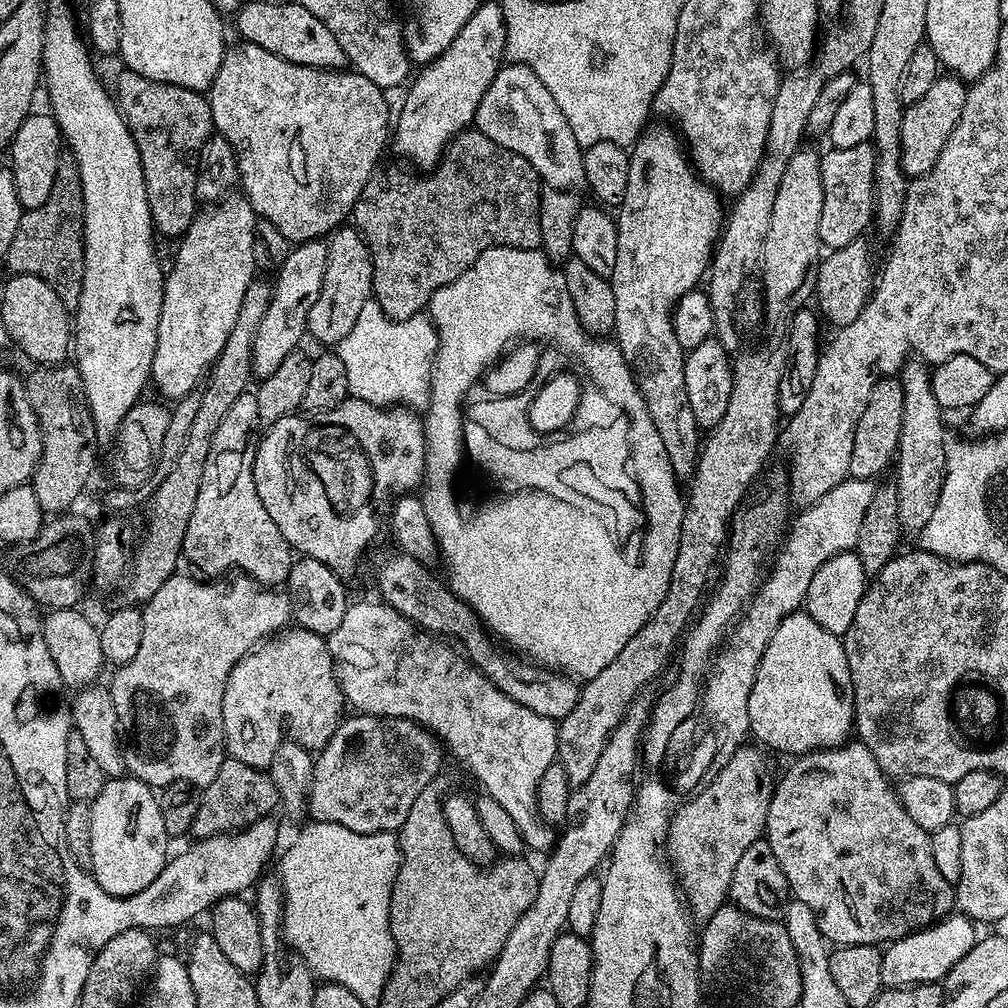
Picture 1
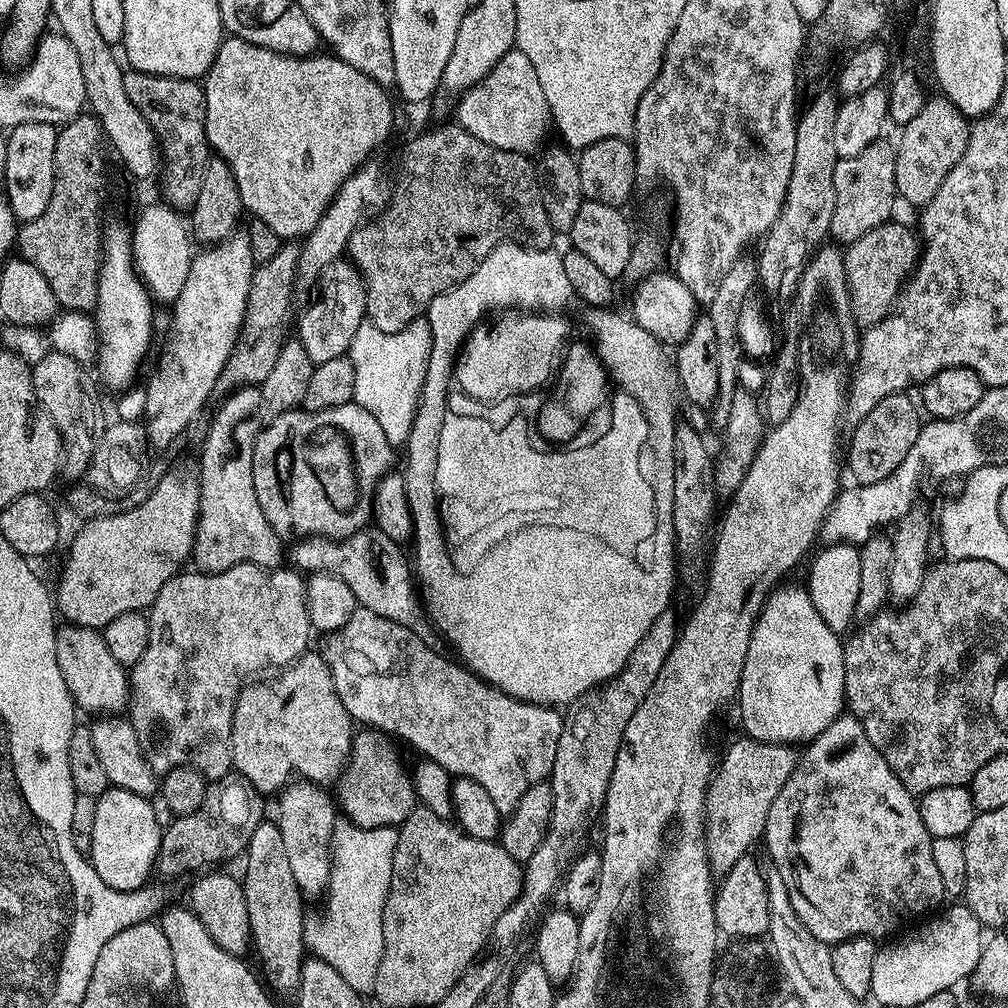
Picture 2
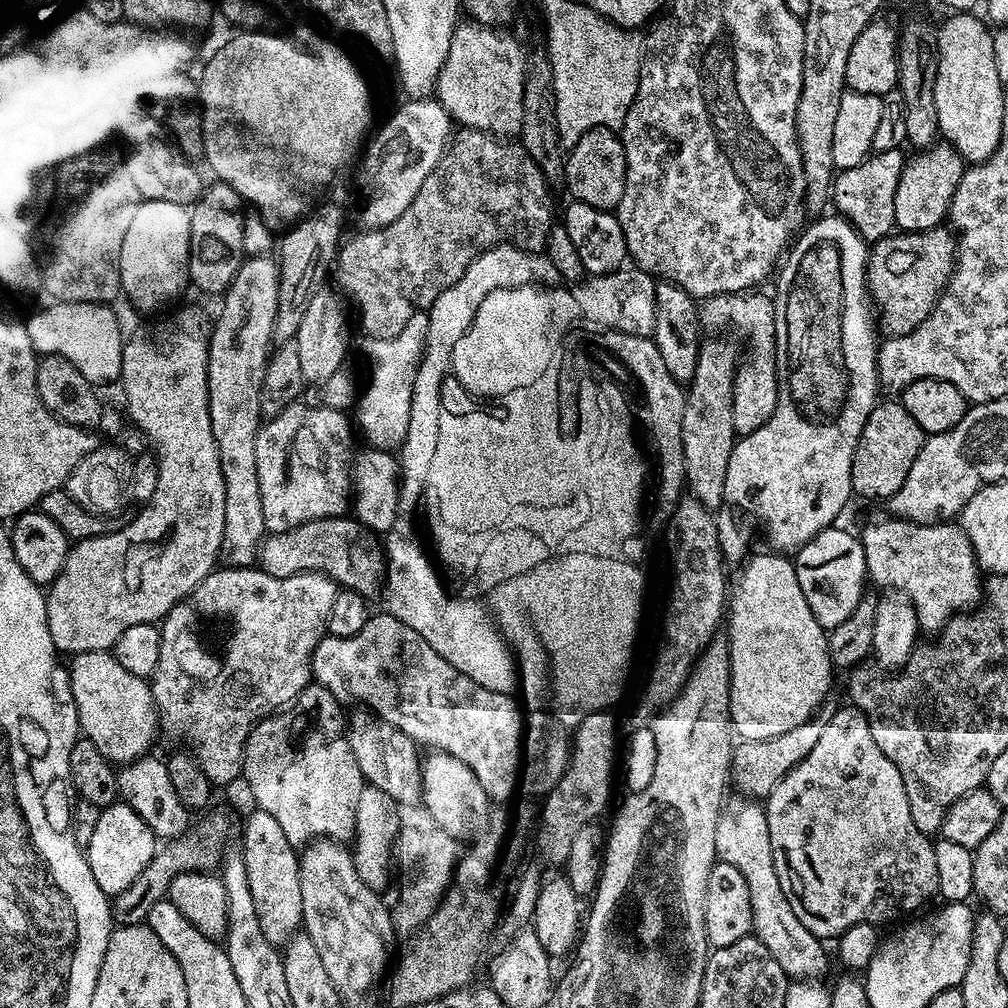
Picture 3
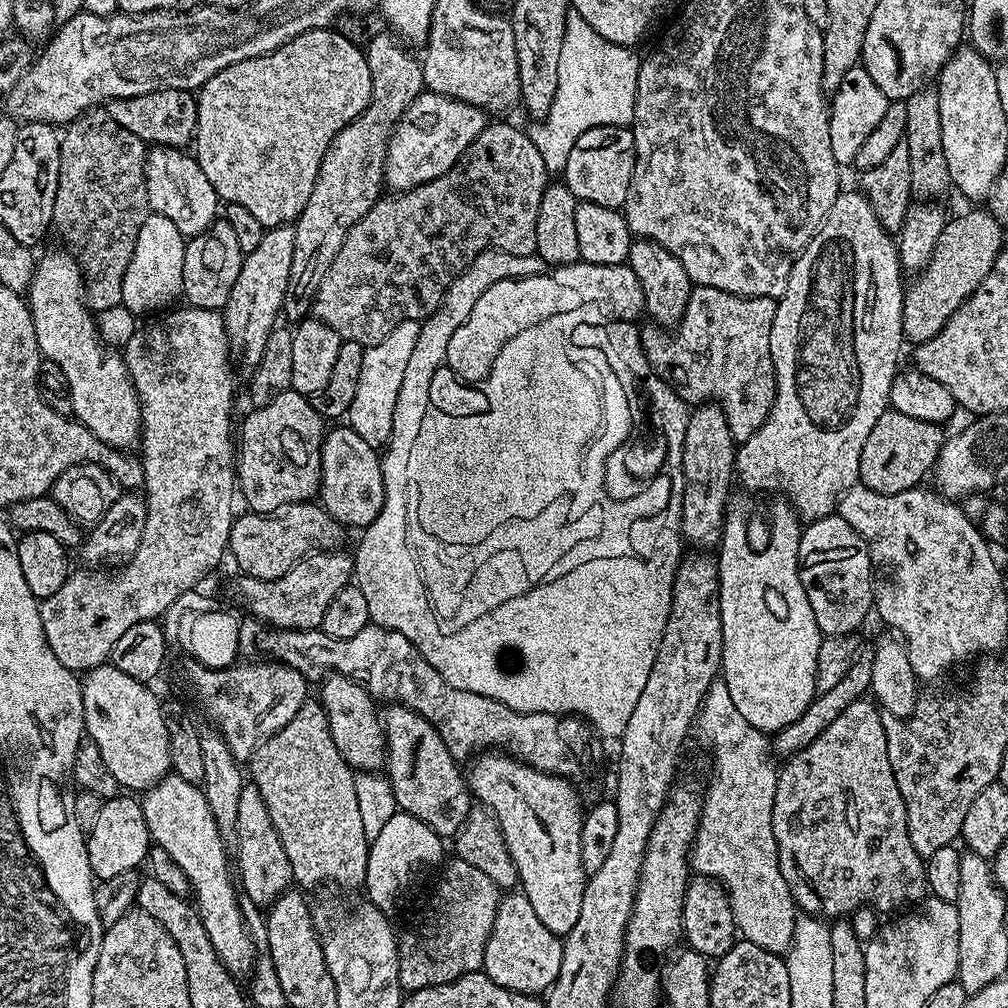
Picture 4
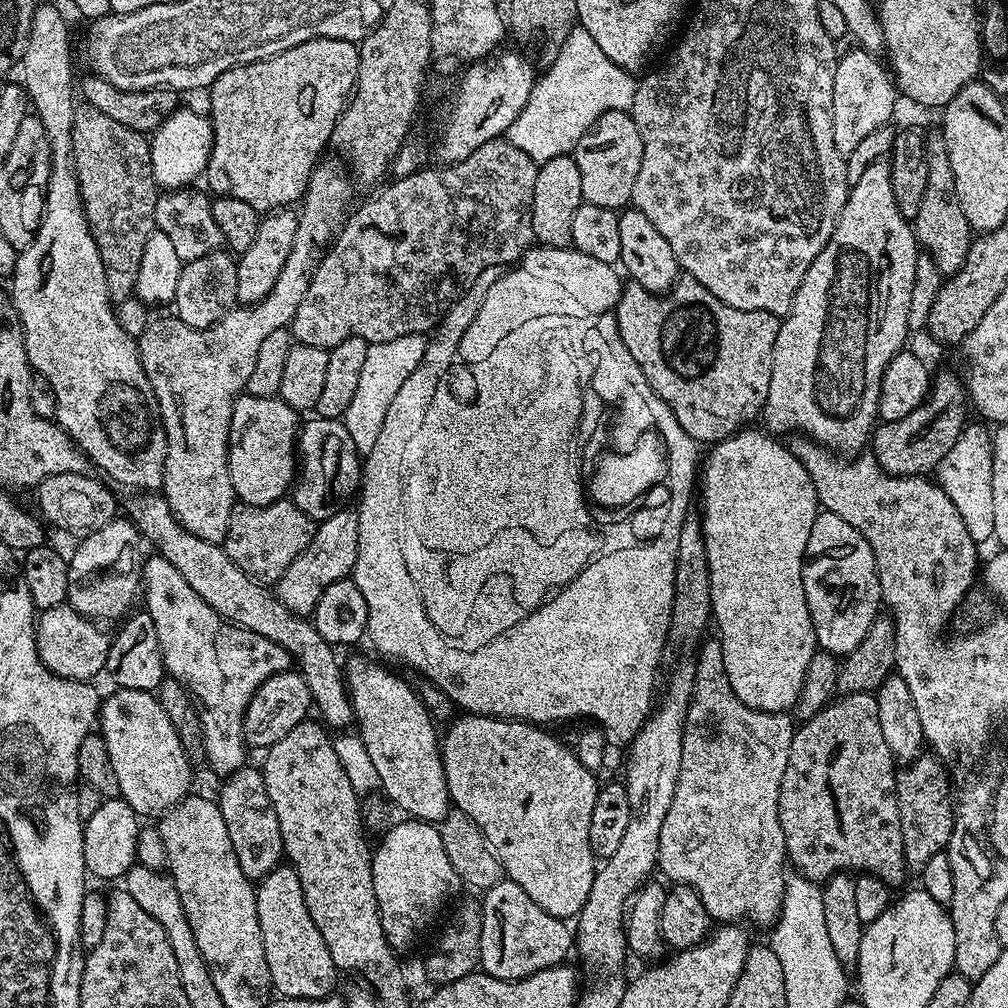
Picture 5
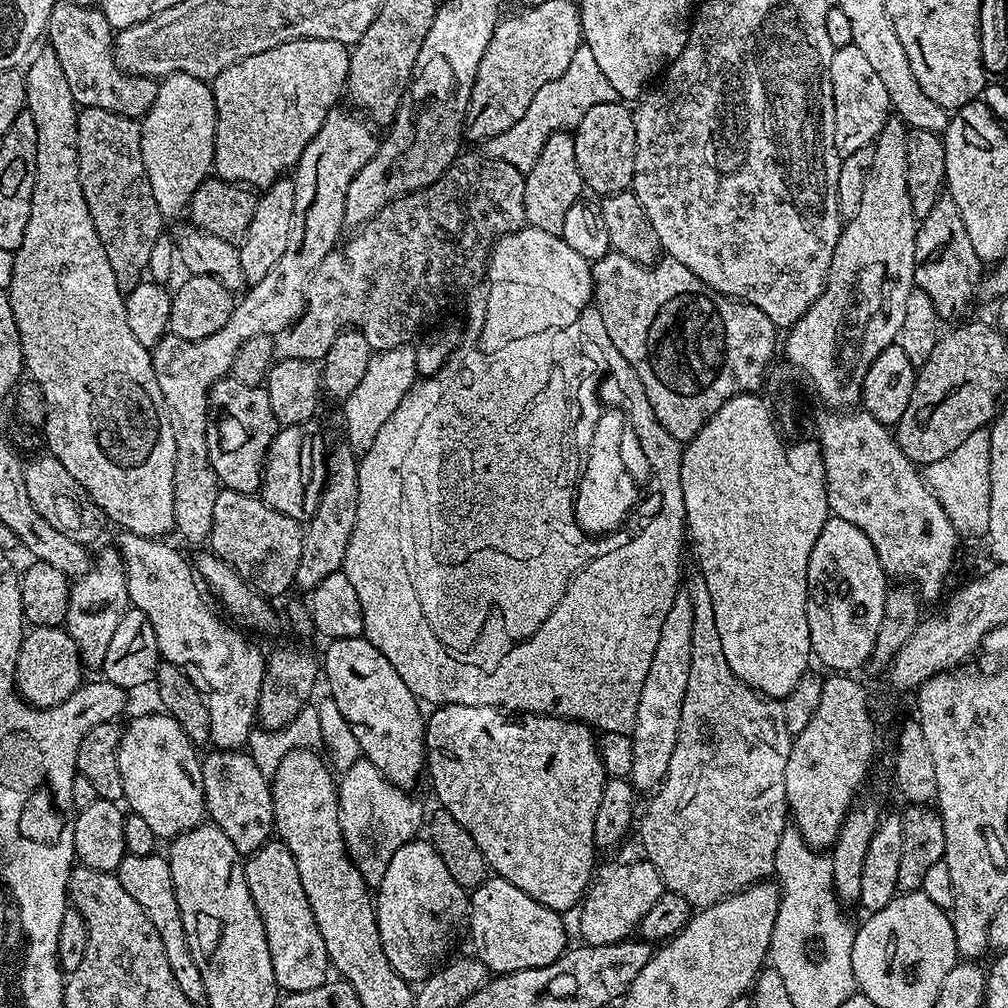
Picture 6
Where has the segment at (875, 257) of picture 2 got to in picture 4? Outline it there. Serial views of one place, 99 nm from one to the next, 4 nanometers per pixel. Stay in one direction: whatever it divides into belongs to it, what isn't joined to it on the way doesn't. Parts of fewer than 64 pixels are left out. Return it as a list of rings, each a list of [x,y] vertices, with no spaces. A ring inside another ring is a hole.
[[[991,211],[968,212],[953,220],[951,217],[934,246],[934,254],[927,268],[913,279],[916,280],[913,284],[909,283],[904,289],[902,326],[905,341],[917,345],[933,340],[954,310],[962,307],[972,297],[974,290],[978,290],[986,274],[990,274],[1004,243],[1005,229],[1001,228]]]

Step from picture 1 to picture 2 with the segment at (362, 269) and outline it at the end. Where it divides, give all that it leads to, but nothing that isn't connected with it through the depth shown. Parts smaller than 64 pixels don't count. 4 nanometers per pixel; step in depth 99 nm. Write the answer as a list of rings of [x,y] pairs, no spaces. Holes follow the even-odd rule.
[[[344,258],[332,260],[322,269],[318,277],[319,288],[316,301],[305,310],[304,317],[300,320],[298,332],[298,339],[302,346],[306,346],[306,354],[312,359],[313,365],[348,355],[348,348],[354,342],[354,334],[358,334],[358,326],[365,323],[368,301],[359,270]]]

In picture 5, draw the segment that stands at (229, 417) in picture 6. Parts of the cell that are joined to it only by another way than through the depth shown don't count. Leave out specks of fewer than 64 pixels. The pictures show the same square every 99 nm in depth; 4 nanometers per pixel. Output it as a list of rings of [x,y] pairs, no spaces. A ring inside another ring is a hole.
[[[241,394],[234,402],[234,410],[230,418],[230,434],[228,435],[228,469],[230,470],[230,482],[236,491],[237,501],[241,504],[272,504],[276,500],[268,496],[268,492],[276,492],[280,484],[284,484],[286,478],[294,478],[298,472],[298,454],[294,449],[294,441],[298,436],[298,413],[295,408],[289,406],[285,400],[279,398],[261,398]],[[248,419],[252,420],[252,440],[260,440],[260,468],[268,468],[268,476],[264,476],[264,484],[272,484],[272,488],[240,488],[240,464],[244,468],[252,468],[244,456],[248,452],[240,452],[240,444],[248,444]],[[272,468],[280,468],[280,473],[272,472]]]

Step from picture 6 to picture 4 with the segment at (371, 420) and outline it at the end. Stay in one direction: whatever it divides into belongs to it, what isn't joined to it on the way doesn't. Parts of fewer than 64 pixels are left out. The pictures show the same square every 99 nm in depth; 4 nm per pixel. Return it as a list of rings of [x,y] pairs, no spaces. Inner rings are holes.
[[[407,320],[402,322],[382,338],[382,342],[367,345],[362,358],[362,374],[358,378],[358,394],[354,394],[354,402],[346,417],[347,427],[353,428],[358,438],[366,438],[370,446],[379,449],[392,439],[395,402],[405,377],[406,364],[414,346],[418,343],[421,321]]]

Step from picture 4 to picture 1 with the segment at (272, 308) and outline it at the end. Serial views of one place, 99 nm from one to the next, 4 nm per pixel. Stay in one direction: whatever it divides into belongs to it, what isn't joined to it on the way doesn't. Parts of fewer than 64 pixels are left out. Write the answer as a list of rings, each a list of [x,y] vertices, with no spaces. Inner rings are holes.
[[[252,390],[243,392],[234,406],[226,410],[226,418],[218,422],[218,430],[210,442],[210,454],[206,454],[198,502],[194,502],[194,514],[190,514],[182,549],[183,559],[189,560],[201,577],[220,578],[235,570],[259,584],[280,586],[290,574],[294,550],[286,538],[282,538],[282,530],[274,526],[274,518],[266,514],[266,506],[262,506],[262,498],[258,498],[258,490],[254,490],[252,467],[261,428],[258,398]]]

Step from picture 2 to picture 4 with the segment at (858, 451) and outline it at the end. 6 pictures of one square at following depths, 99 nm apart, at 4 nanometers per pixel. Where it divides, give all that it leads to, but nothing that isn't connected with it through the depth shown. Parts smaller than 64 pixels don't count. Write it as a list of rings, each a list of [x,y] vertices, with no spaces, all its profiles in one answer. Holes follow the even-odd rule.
[[[887,411],[874,422],[866,446],[862,446],[859,483],[878,494],[902,494],[923,485],[924,475],[936,467],[936,459],[946,439],[945,429],[939,424],[922,422],[901,412]]]

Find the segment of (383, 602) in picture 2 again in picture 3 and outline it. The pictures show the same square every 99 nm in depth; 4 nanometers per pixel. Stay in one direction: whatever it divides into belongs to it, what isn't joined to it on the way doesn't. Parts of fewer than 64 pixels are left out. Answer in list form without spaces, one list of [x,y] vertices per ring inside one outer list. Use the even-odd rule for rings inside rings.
[[[351,515],[318,518],[285,532],[265,535],[258,549],[258,566],[274,578],[321,572],[341,589],[372,598],[381,591],[385,579],[385,549],[376,540],[379,539]]]

